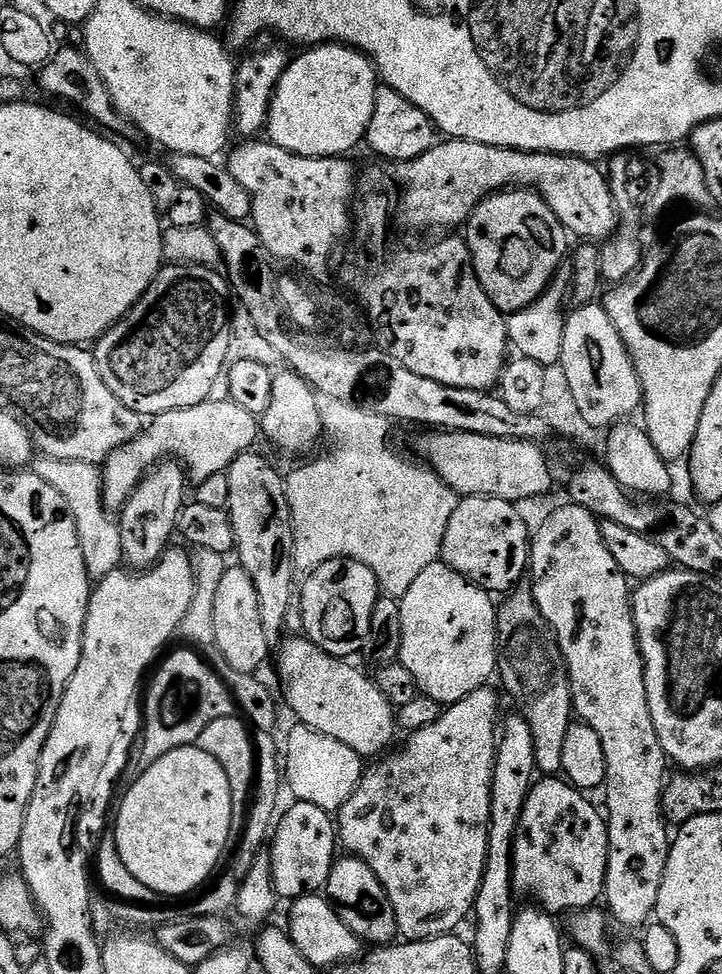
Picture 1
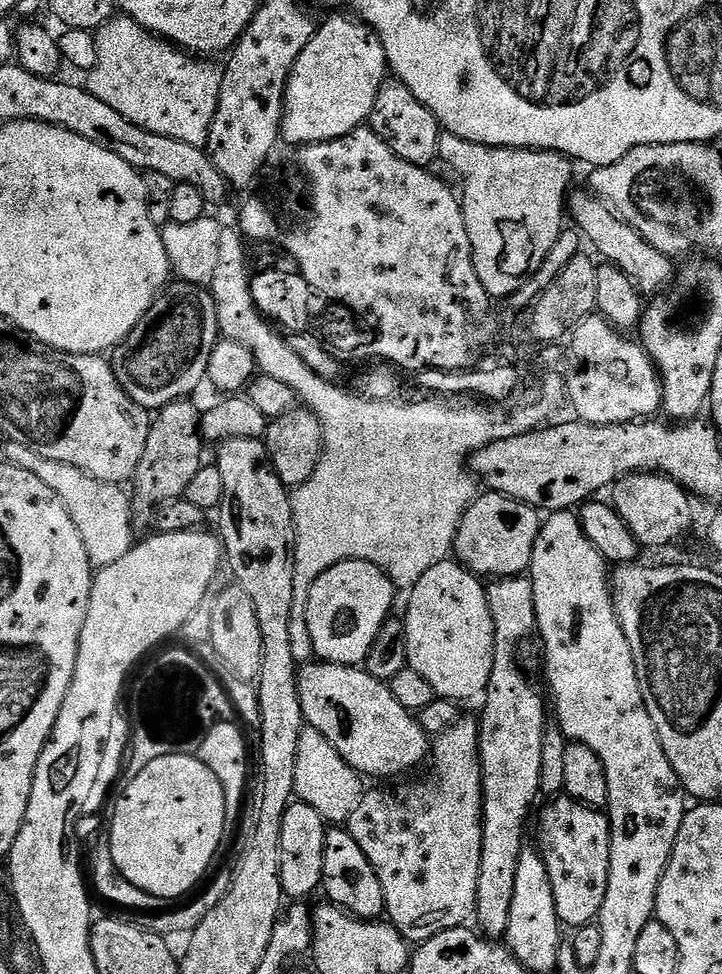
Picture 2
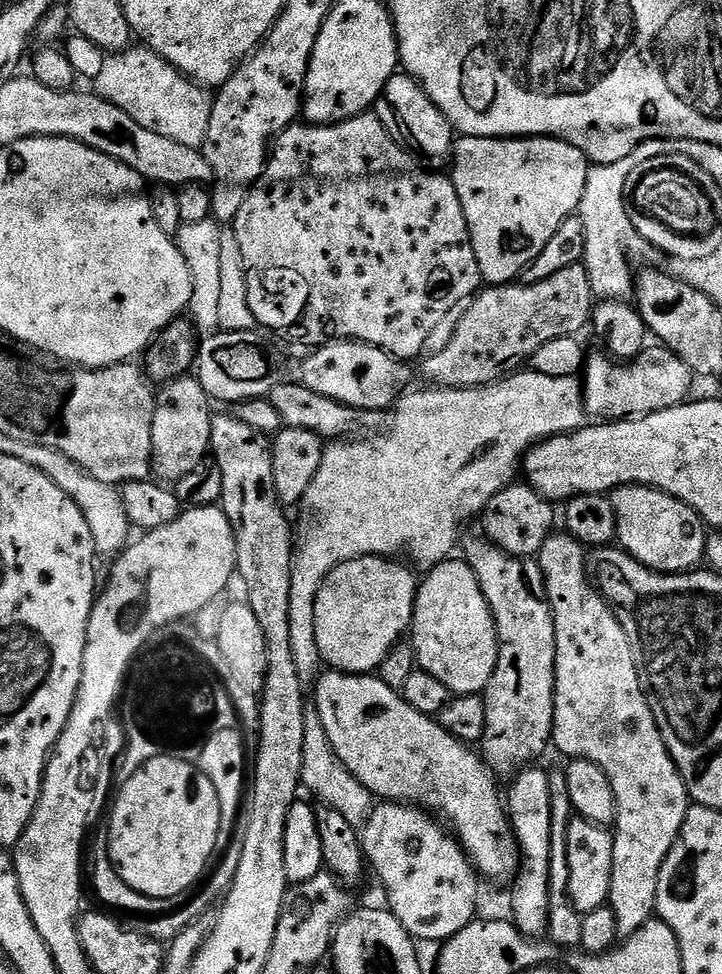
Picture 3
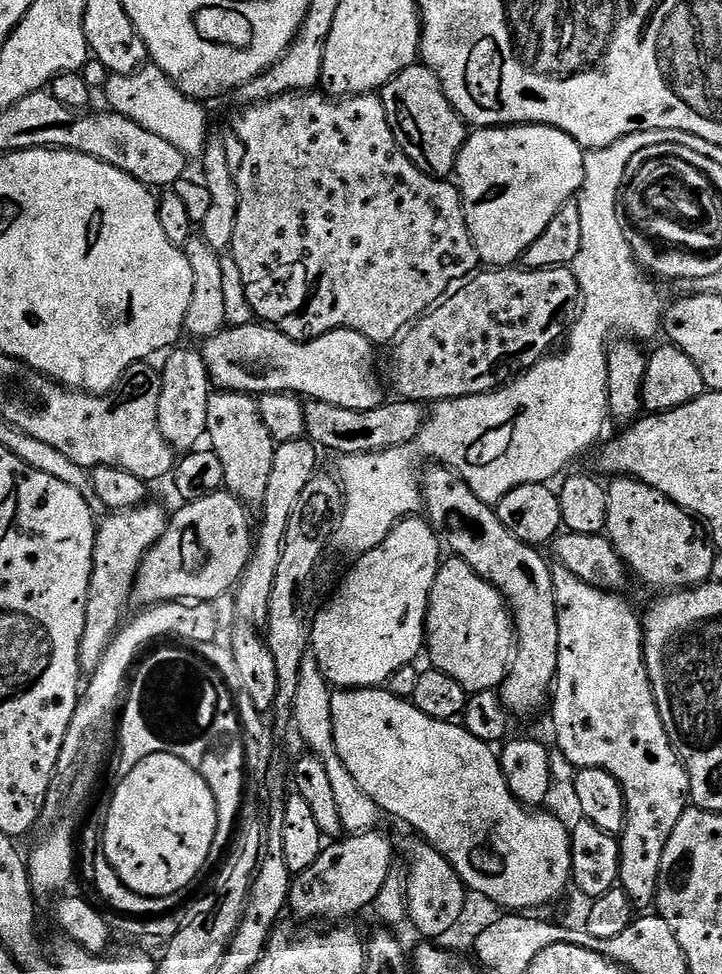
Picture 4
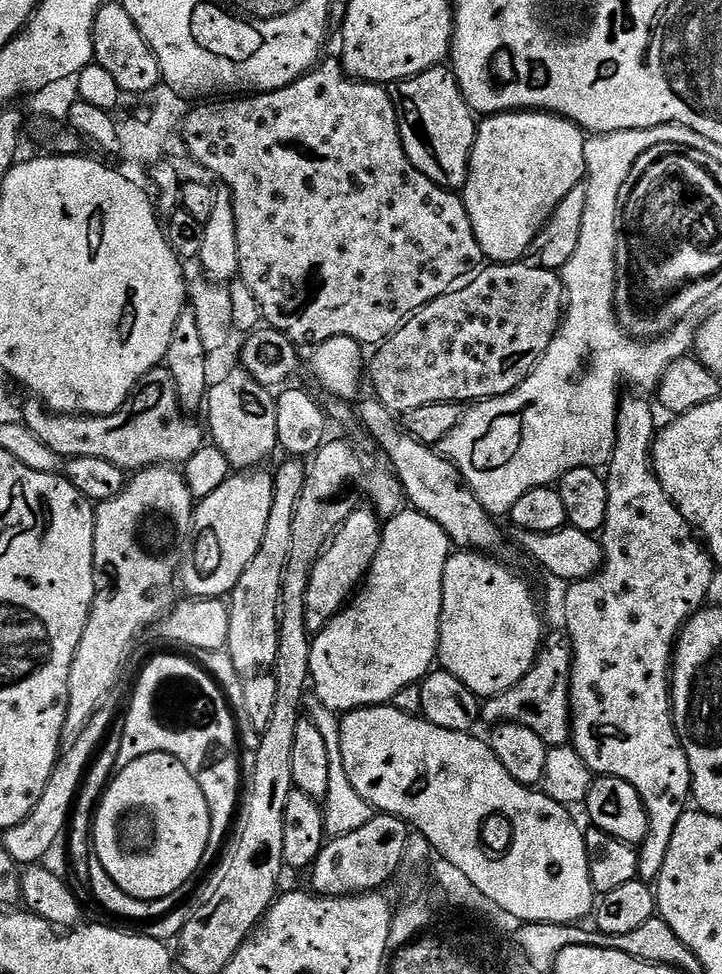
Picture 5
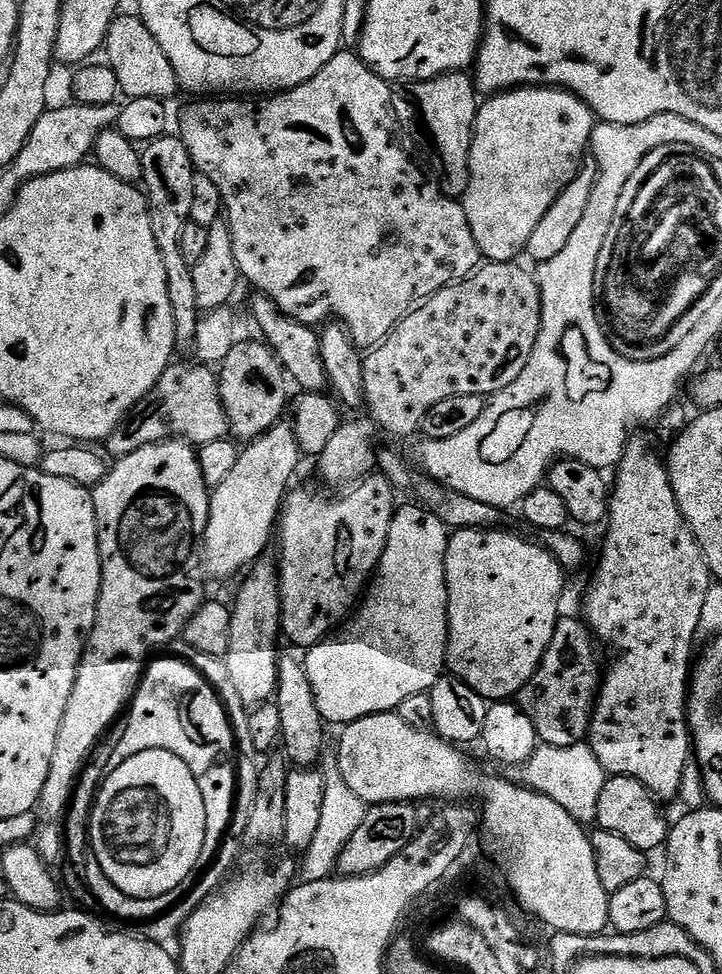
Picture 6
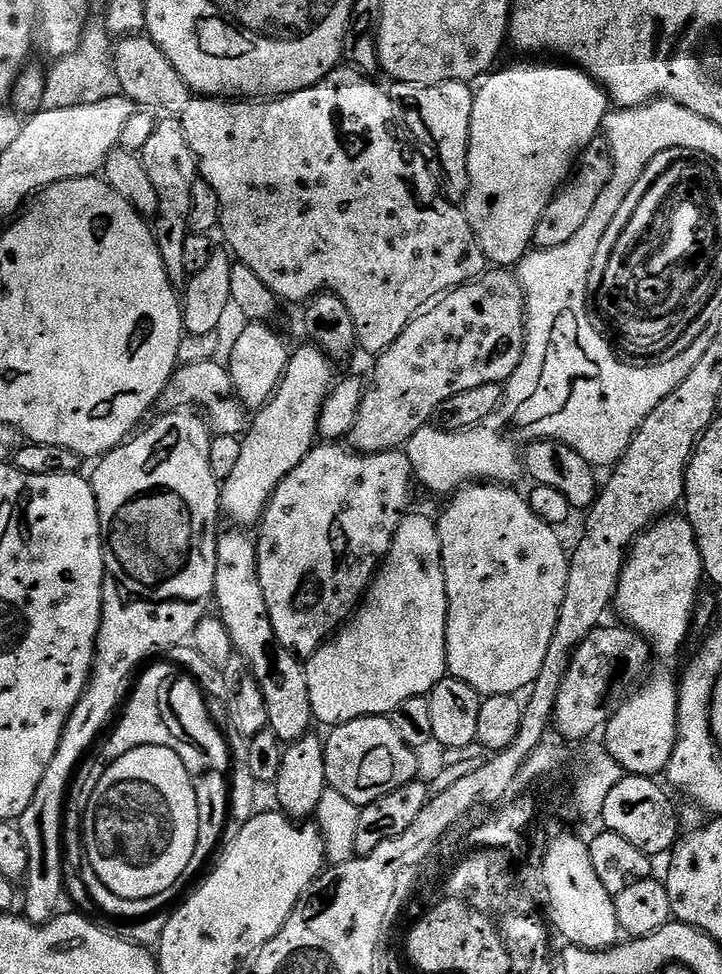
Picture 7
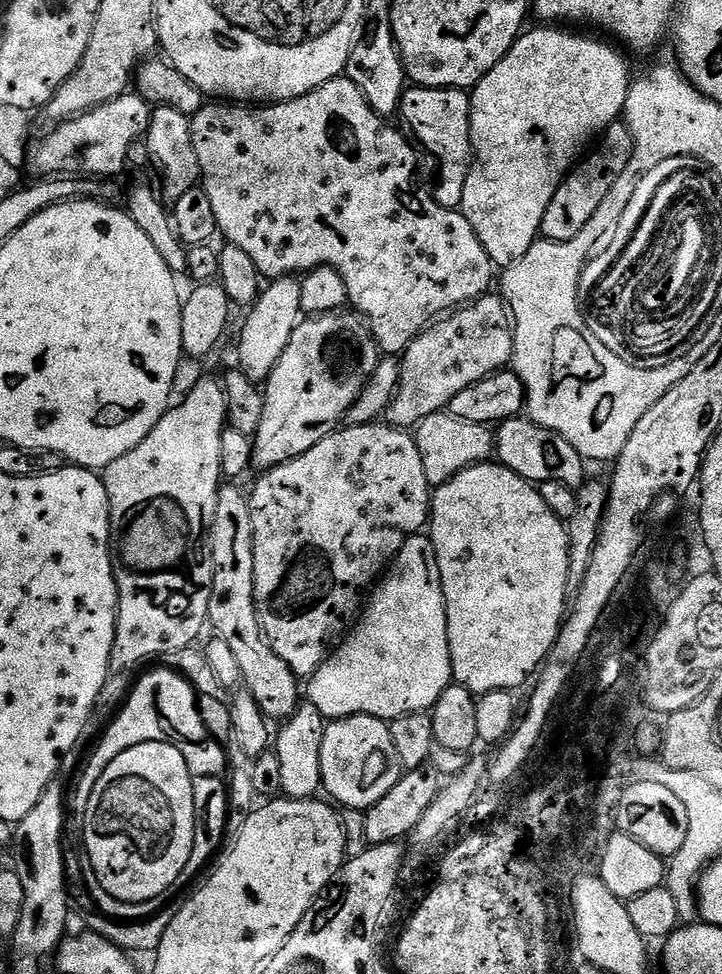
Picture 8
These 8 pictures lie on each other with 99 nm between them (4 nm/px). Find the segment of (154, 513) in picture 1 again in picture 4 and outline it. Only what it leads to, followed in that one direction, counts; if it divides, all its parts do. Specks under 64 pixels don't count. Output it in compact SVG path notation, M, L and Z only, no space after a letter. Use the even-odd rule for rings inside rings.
M176 346L163 357L164 368L160 372L160 397L158 398L158 430L162 430L162 438L168 447L177 454L187 454L197 447L196 444L201 439L205 439L208 427L206 426L206 406L208 397L214 391L214 383L208 375L207 363L203 354L195 348L184 348Z

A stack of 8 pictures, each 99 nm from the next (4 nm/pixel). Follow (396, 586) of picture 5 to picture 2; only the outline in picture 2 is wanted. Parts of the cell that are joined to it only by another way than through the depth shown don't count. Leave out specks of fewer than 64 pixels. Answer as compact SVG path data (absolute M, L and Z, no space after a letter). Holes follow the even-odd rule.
M343 560L330 570L322 573L310 586L308 599L302 608L302 618L310 626L310 638L312 639L312 651L321 661L330 664L346 664L360 666L365 663L374 646L374 638L382 630L382 626L393 615L392 603L396 600L398 589L392 579L378 566L374 566L365 560Z

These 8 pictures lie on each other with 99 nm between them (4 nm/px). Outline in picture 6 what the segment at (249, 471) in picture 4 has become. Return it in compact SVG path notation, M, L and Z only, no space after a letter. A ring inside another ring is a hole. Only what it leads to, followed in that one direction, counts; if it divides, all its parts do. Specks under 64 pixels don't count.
M241 339L235 343L223 363L218 368L218 383L220 385L220 401L226 410L229 433L237 441L251 442L273 428L285 415L289 403L288 392L284 389L286 373L280 367L275 352L267 343L256 340Z

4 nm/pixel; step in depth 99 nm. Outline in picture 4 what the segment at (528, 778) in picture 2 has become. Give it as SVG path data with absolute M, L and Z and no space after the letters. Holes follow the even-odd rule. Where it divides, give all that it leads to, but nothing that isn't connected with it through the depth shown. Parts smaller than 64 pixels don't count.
M428 466L422 472L422 504L428 513L426 519L437 529L448 531L446 548L455 559L466 562L486 582L495 586L504 599L508 601L508 611L512 614L512 622L516 634L516 650L512 654L512 665L504 683L498 689L498 699L508 709L513 717L532 716L540 707L547 705L550 693L556 683L558 670L558 610L556 609L556 595L554 594L553 565L544 561L539 547L522 542L522 538L514 538L506 526L498 518L493 505L482 502L474 494L474 490L458 472L443 466Z

